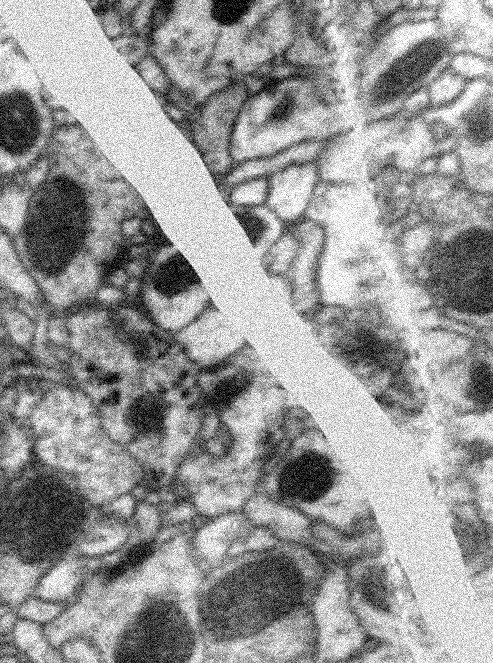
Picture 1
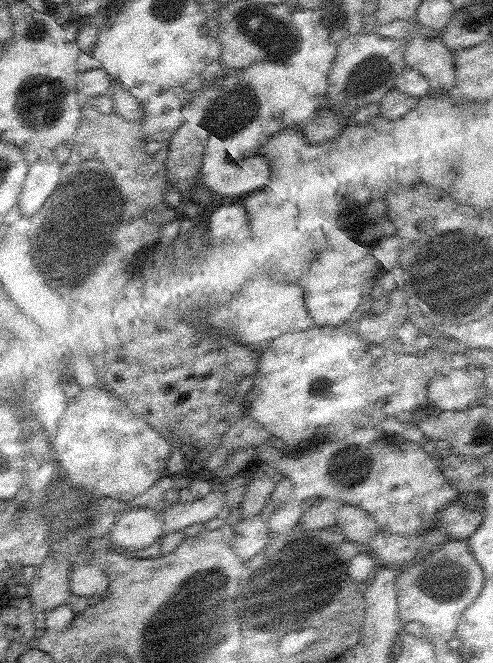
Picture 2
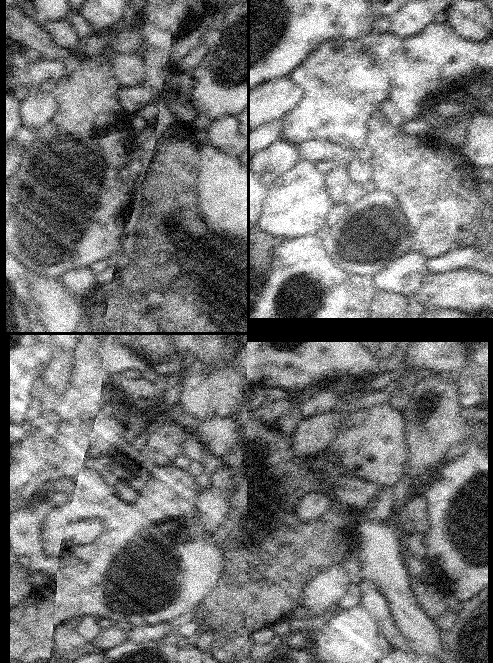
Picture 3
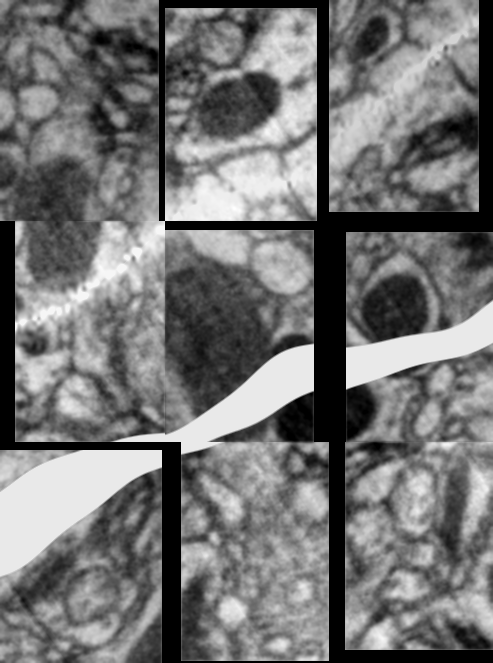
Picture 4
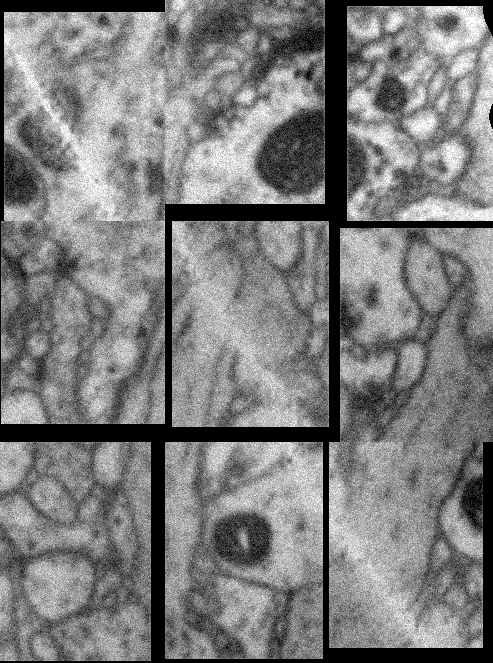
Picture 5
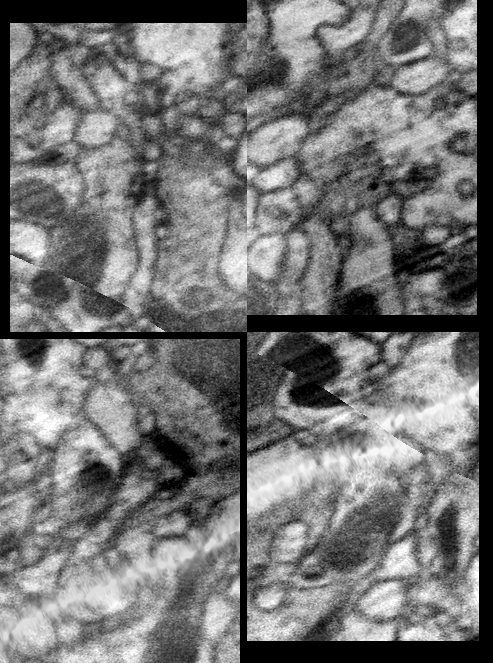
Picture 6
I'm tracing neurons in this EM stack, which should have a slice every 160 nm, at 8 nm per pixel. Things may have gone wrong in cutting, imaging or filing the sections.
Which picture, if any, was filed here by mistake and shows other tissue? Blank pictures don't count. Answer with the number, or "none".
5

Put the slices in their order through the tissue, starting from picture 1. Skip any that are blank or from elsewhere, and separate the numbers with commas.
1, 2, 3, 4, 6

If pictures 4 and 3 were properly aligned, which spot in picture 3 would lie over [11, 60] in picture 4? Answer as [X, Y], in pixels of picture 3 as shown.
[22, 61]

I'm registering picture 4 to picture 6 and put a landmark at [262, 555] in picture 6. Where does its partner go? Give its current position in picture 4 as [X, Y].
[273, 608]

